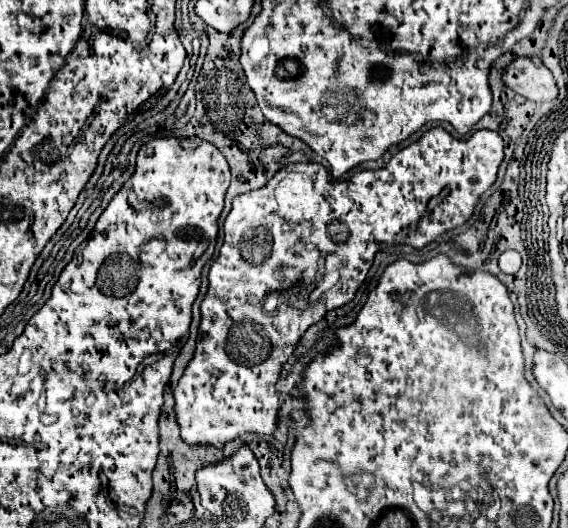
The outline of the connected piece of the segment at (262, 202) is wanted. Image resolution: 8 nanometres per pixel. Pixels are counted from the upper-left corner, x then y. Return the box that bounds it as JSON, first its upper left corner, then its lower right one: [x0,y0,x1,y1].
[174,128,504,448]

